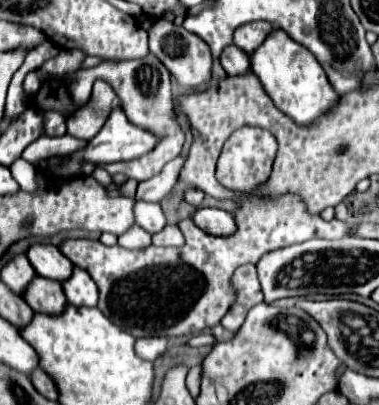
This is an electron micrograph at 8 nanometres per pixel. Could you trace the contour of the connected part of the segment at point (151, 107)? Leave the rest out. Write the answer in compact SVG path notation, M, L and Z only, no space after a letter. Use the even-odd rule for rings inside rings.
M148 54L140 60L104 60L98 68L82 69L76 72L70 81L68 81L69 92L73 101L77 106L84 105L90 97L93 83L96 79L106 80L108 84L112 84L112 88L116 90L118 98L122 100L122 106L126 110L126 116L132 124L146 128L158 136L162 136L164 140L146 156L128 160L128 162L112 162L102 166L108 174L126 174L128 178L134 178L138 182L148 180L156 174L160 174L160 170L164 168L166 162L174 160L184 144L184 130L180 128L180 124L174 120L174 104L172 104L172 90L170 90L170 72L166 70L166 66L154 56Z

